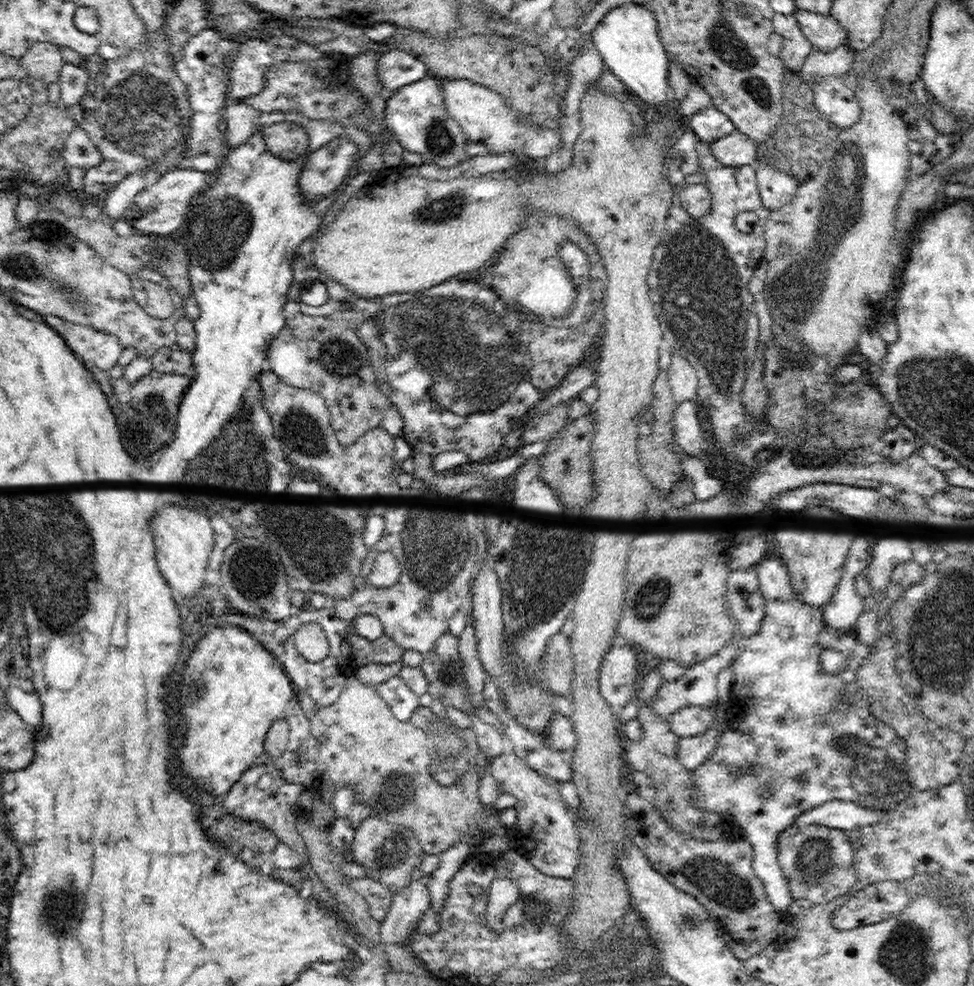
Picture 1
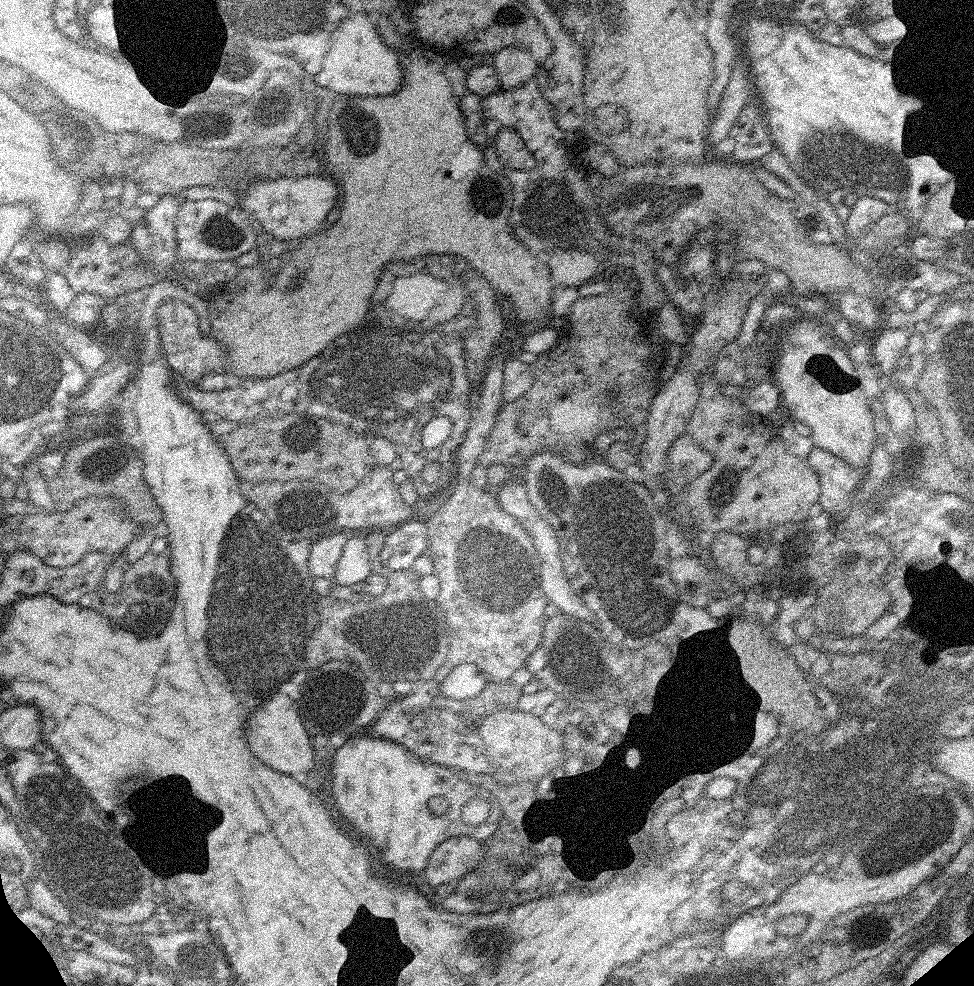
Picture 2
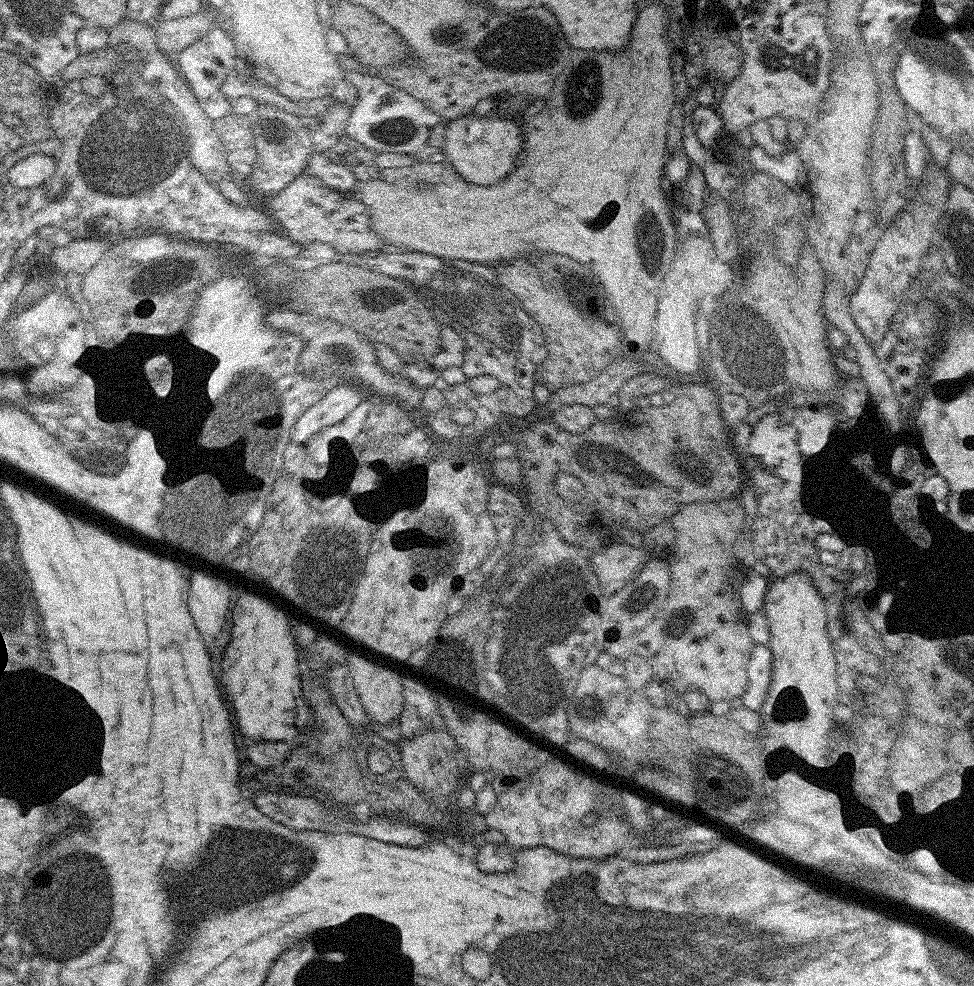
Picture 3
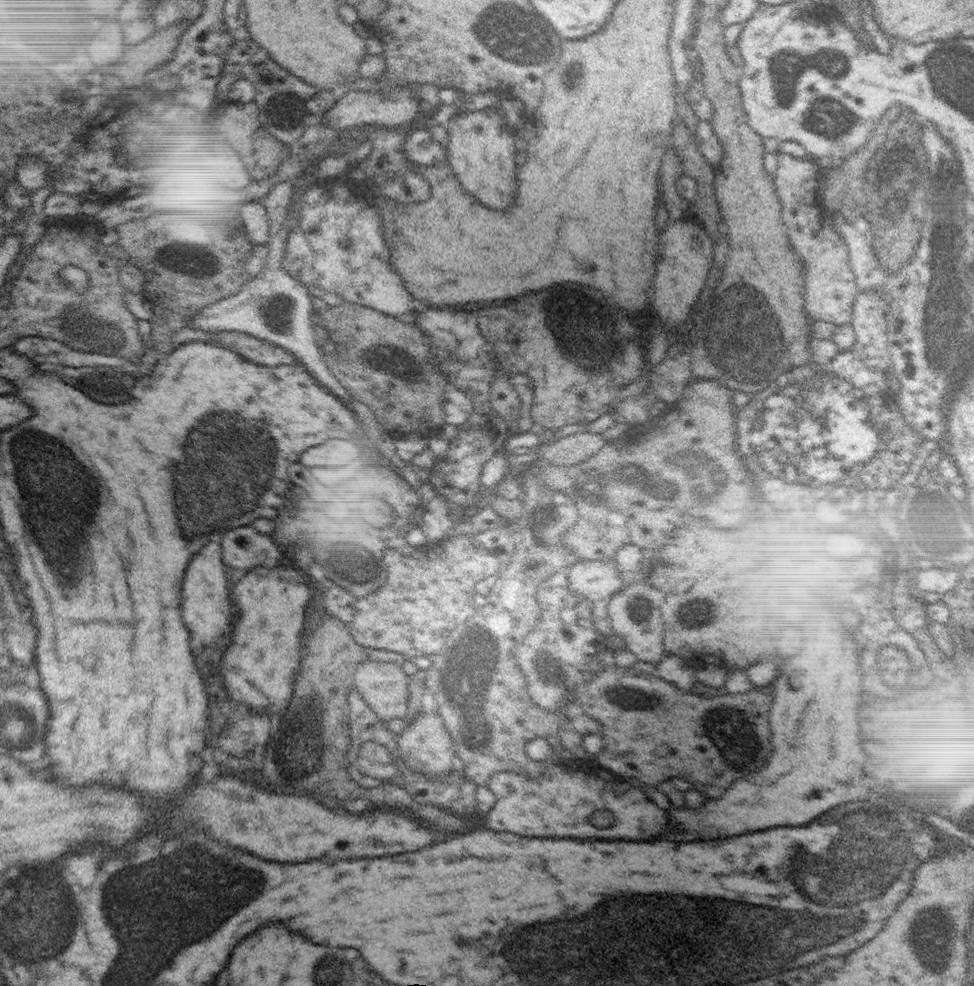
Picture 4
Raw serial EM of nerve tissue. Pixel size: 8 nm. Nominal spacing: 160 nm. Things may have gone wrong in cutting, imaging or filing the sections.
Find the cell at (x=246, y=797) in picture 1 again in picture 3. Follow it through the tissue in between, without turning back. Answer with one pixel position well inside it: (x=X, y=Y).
(x=266, y=756)

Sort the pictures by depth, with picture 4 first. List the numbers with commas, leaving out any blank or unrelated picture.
4, 3, 2, 1

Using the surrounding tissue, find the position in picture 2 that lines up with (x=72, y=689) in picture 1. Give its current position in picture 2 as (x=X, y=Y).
(x=236, y=898)

